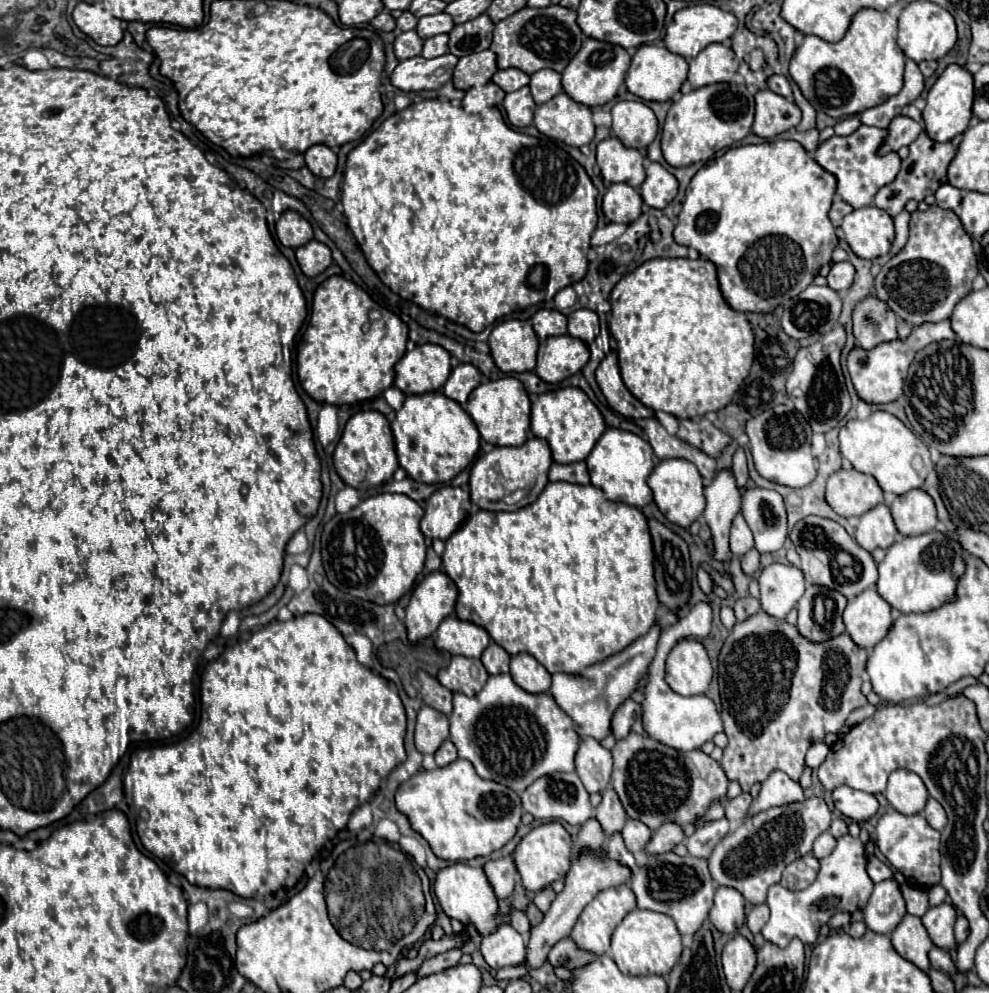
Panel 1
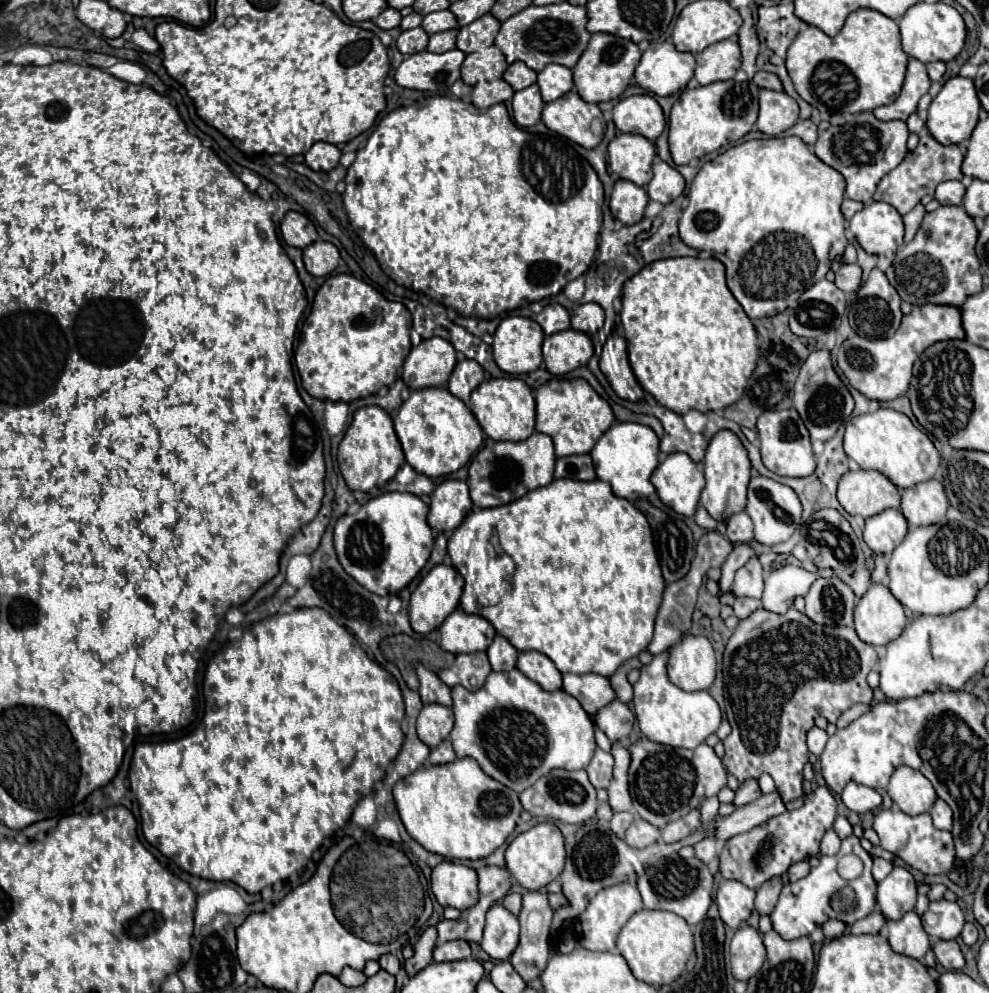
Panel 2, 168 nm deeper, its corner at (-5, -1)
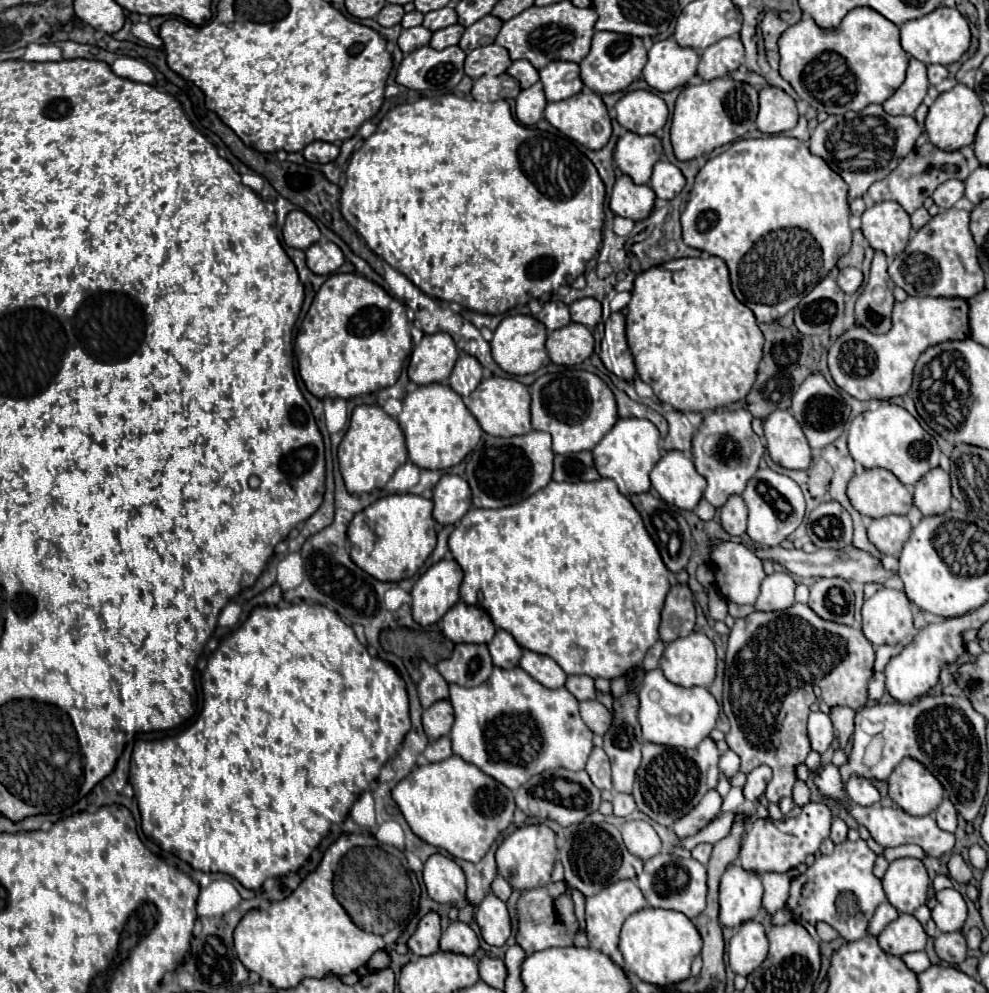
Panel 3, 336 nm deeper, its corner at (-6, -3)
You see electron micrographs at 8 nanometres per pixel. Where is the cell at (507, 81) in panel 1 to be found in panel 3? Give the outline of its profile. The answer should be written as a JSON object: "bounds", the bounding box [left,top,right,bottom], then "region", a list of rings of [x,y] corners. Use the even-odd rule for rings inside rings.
{"bounds":[507,60,539,88],"region":[[[515,60],[515,62],[509,66],[507,74],[513,76],[513,78],[521,84],[521,88],[529,88],[529,86],[533,86],[535,82],[539,82],[539,72],[531,66],[529,60]]]}

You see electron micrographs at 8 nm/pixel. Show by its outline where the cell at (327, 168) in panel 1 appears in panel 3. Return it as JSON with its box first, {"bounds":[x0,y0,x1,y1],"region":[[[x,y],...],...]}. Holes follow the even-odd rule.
{"bounds":[303,142,339,164],"region":[[[311,142],[305,150],[303,156],[307,162],[315,164],[329,164],[339,156],[339,146],[329,144],[329,142]]]}

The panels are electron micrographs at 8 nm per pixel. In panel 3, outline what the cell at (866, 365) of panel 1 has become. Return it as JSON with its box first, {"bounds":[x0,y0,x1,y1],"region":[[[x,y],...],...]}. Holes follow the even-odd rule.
{"bounds":[829,296,969,400],"region":[[[909,296],[905,302],[895,302],[893,308],[893,328],[883,334],[875,336],[869,330],[861,326],[853,326],[843,336],[835,340],[835,344],[829,348],[829,370],[839,388],[843,388],[847,394],[851,394],[857,400],[889,400],[895,396],[907,394],[913,380],[913,368],[923,350],[929,346],[935,346],[945,340],[965,340],[969,336],[969,324],[967,324],[967,302],[961,298],[913,298]]]}

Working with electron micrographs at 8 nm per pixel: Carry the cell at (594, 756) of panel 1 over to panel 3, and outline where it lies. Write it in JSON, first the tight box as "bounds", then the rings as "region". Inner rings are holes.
{"bounds":[585,748,611,790],"region":[[[595,748],[591,752],[585,770],[599,790],[611,790],[611,766],[603,748]]]}

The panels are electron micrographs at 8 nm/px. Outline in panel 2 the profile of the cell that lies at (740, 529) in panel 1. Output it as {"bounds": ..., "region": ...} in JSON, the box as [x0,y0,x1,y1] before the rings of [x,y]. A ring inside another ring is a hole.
{"bounds":[726,512,754,542],"region":[[[738,512],[738,514],[732,514],[728,520],[726,520],[726,536],[730,542],[752,542],[754,538],[754,526],[752,526],[752,520],[746,512]]]}

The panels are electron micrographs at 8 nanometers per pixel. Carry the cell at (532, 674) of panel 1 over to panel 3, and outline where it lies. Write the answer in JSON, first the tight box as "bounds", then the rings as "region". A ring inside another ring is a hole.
{"bounds":[519,650,567,688],"region":[[[525,650],[523,658],[519,662],[519,666],[531,676],[535,678],[539,684],[543,684],[545,688],[561,688],[567,680],[565,672],[557,666],[555,660],[551,660],[549,656]]]}

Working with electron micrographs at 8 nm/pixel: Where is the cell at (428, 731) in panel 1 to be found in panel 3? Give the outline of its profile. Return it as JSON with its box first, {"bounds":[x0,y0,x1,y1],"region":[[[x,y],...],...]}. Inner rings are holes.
{"bounds":[423,700,453,742],"region":[[[449,700],[435,702],[423,710],[423,728],[427,738],[433,742],[441,736],[447,736],[453,726],[453,706]]]}

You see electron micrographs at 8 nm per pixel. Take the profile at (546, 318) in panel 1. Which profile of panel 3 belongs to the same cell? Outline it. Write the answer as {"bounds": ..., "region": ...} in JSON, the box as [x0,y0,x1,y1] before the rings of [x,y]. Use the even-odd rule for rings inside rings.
{"bounds":[537,302,571,332],"region":[[[547,302],[543,306],[543,310],[537,314],[537,320],[545,324],[547,332],[553,332],[553,330],[559,330],[559,328],[565,328],[567,324],[571,324],[571,318],[569,318],[569,306],[563,304],[563,302]]]}

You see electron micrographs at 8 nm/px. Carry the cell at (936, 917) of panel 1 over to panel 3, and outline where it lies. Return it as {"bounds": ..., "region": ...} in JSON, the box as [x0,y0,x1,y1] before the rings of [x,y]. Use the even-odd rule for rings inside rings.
{"bounds":[931,888,967,932],"region":[[[953,888],[941,890],[935,896],[937,896],[937,904],[931,910],[931,918],[937,924],[937,928],[941,932],[963,930],[963,924],[967,918],[967,906],[963,896]]]}

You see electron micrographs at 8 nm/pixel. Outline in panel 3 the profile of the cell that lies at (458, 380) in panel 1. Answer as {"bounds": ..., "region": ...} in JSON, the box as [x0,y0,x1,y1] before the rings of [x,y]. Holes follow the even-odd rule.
{"bounds":[449,354,483,396],"region":[[[461,354],[457,360],[451,376],[449,376],[449,386],[459,394],[459,396],[469,396],[481,382],[483,368],[477,362],[477,358],[469,354]]]}

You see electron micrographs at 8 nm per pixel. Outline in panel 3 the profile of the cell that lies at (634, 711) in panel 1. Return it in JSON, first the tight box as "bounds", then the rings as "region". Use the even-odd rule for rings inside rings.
{"bounds":[579,700,613,734],"region":[[[585,700],[579,704],[581,708],[581,716],[585,720],[585,724],[595,732],[595,734],[605,734],[605,730],[609,730],[609,726],[613,724],[613,714],[597,700]]]}

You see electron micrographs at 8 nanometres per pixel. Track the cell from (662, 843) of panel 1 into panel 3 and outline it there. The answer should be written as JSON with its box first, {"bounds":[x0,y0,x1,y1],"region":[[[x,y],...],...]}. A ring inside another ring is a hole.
{"bounds":[673,790,721,838],"region":[[[709,790],[703,800],[689,812],[685,814],[685,818],[679,818],[673,824],[673,832],[679,838],[687,838],[697,834],[703,826],[707,826],[717,814],[721,812],[721,796],[717,794],[717,790]]]}

